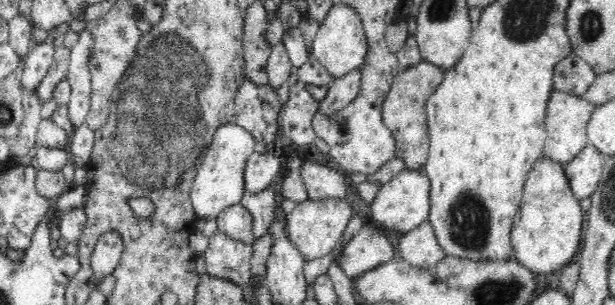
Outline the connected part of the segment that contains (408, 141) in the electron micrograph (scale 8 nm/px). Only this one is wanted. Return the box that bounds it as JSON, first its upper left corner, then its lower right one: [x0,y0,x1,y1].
[383,61,443,170]

